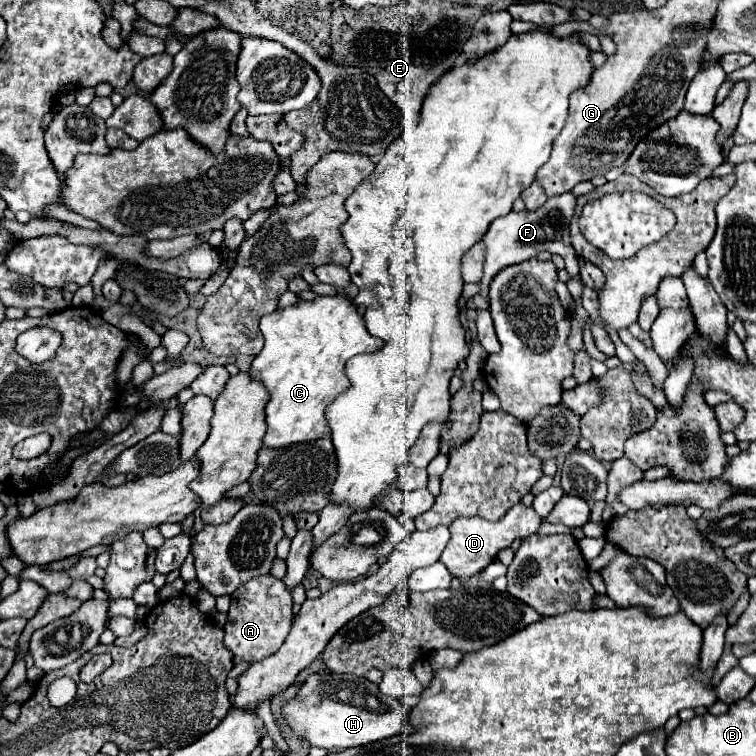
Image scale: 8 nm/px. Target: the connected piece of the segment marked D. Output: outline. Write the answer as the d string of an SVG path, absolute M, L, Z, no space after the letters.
M523 502L515 504L501 520L497 522L489 522L483 518L457 518L449 528L451 528L451 540L445 548L445 552L441 554L441 562L447 566L447 570L455 576L455 578L471 578L477 572L481 572L483 568L487 568L499 550L509 548L513 540L517 538L527 538L531 534L535 534L541 526L541 518L537 516L537 512L531 506L525 506Z

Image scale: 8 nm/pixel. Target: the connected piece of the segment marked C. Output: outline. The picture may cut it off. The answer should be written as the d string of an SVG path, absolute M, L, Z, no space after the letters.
M321 296L321 298L311 300L311 302L299 302L297 306L279 308L279 310L275 310L273 314L267 314L267 316L261 320L261 332L263 332L263 336L265 336L265 348L259 352L259 356L255 356L255 360L253 360L253 364L251 364L251 370L249 370L249 376L255 378L255 380L259 380L259 382L265 386L265 390L269 392L269 396L271 396L269 402L267 402L267 406L265 406L267 434L265 434L265 438L263 438L263 446L265 446L265 448L285 448L285 446L291 446L291 444L311 442L311 440L319 440L319 438L331 436L331 428L329 428L329 424L327 424L327 420L325 420L325 406L327 406L339 392L343 392L343 388L347 388L347 376L345 376L345 372L343 372L345 362L347 362L349 358L357 356L357 354L375 352L375 350L383 348L385 342L379 340L379 338L375 338L375 336L371 336L371 334L367 332L365 322L363 322L363 318L357 314L355 304L353 304L351 300L347 300L345 296Z

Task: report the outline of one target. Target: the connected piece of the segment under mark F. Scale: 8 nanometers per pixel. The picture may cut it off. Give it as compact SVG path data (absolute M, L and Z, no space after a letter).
M567 192L563 196L555 196L547 200L535 212L529 212L529 210L509 212L507 216L497 218L481 240L485 244L485 266L483 266L483 278L479 280L481 296L489 298L489 284L503 268L511 264L519 264L523 260L531 260L535 254L545 250L551 254L559 254L567 264L567 272L571 276L579 276L579 260L569 242L569 222L573 216L573 208L575 208L575 196Z

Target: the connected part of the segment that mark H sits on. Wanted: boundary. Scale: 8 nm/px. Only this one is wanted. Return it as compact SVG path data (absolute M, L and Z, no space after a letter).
M311 672L299 686L297 696L281 708L281 716L301 742L325 748L329 752L365 746L399 732L409 732L411 728L407 724L407 714L407 706L391 696L383 696L377 684L369 682L367 678L335 672Z

